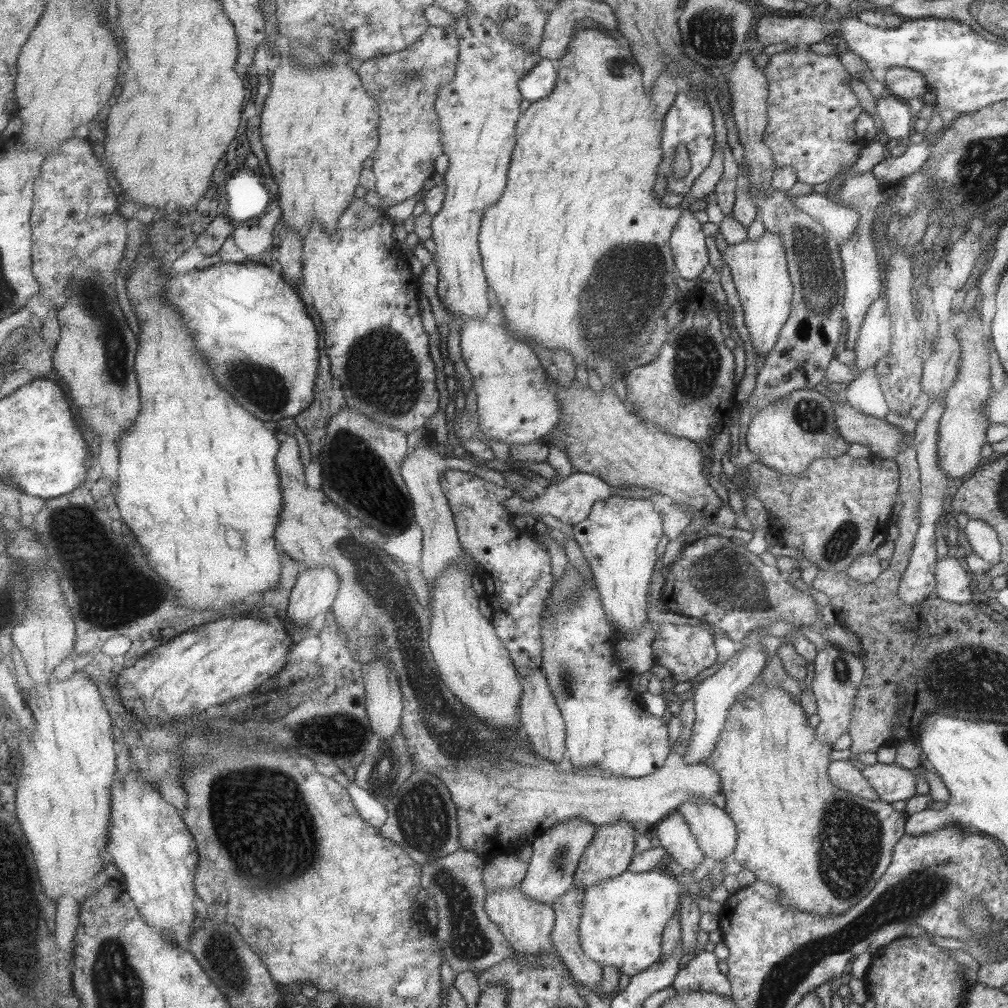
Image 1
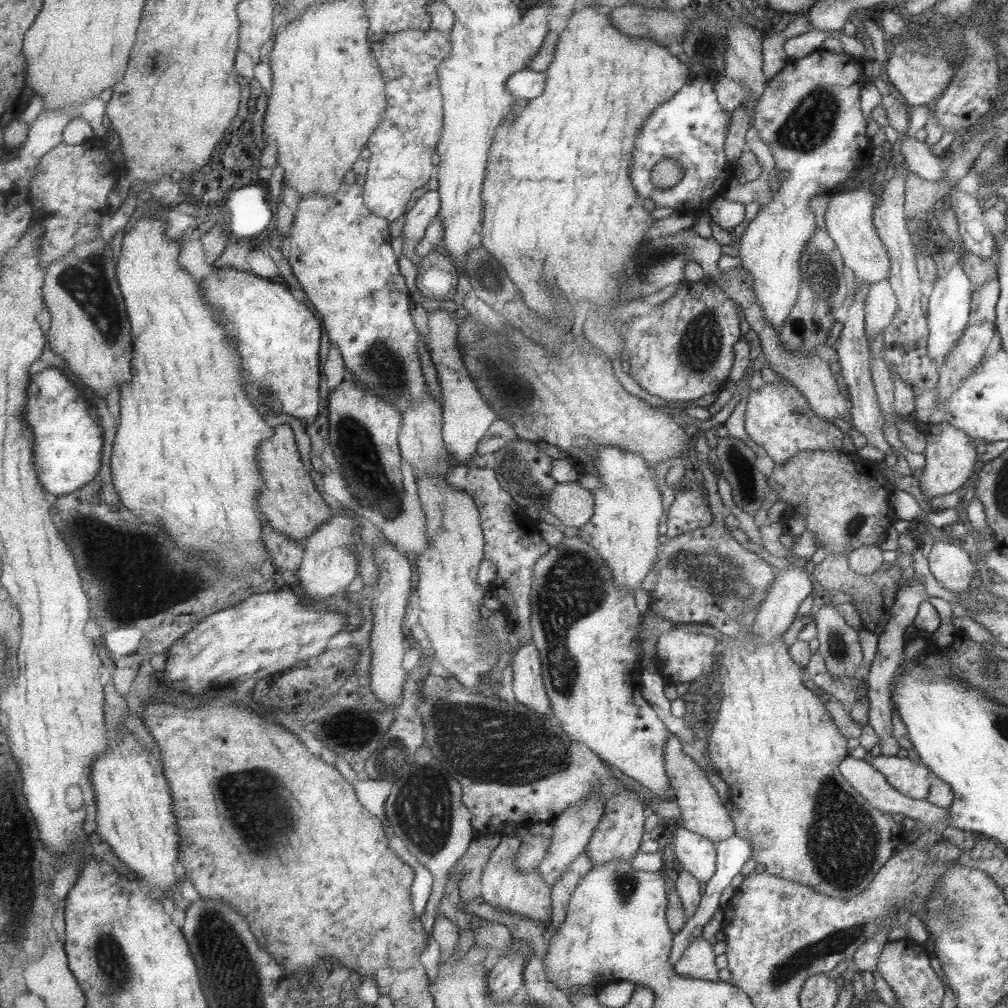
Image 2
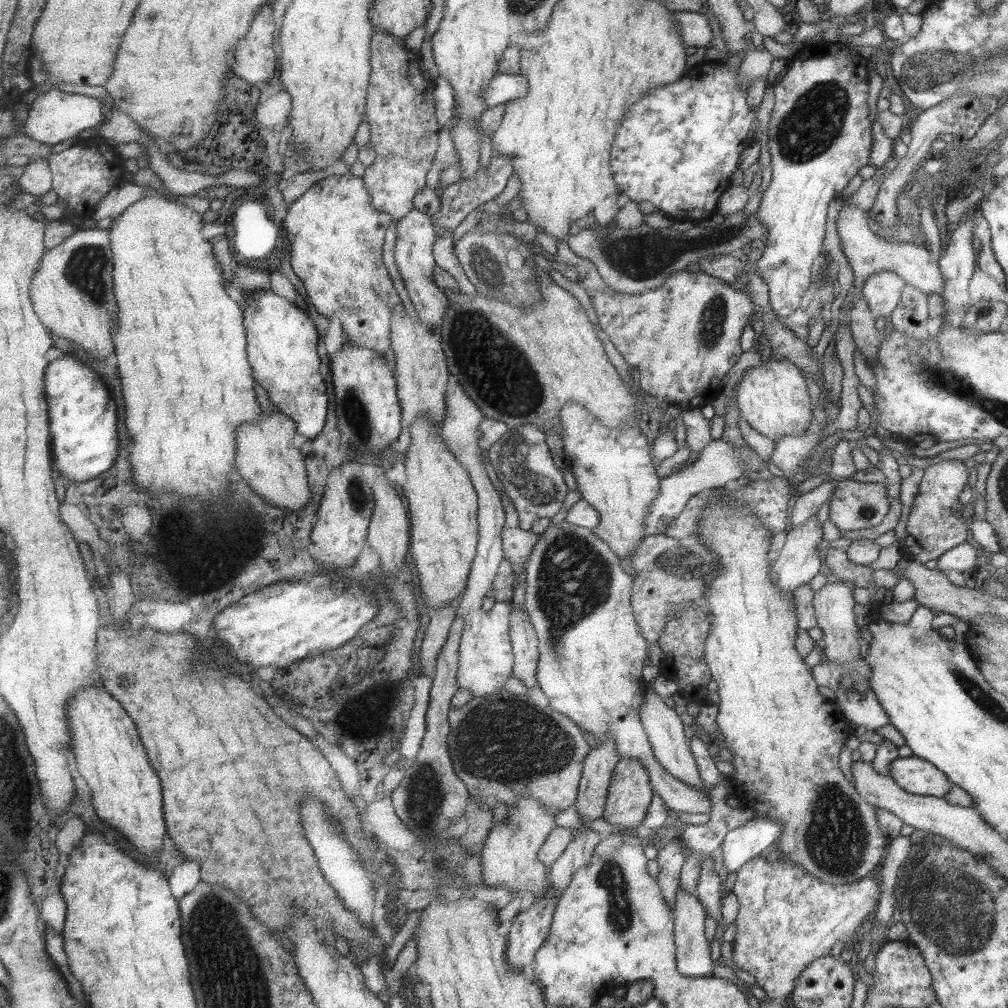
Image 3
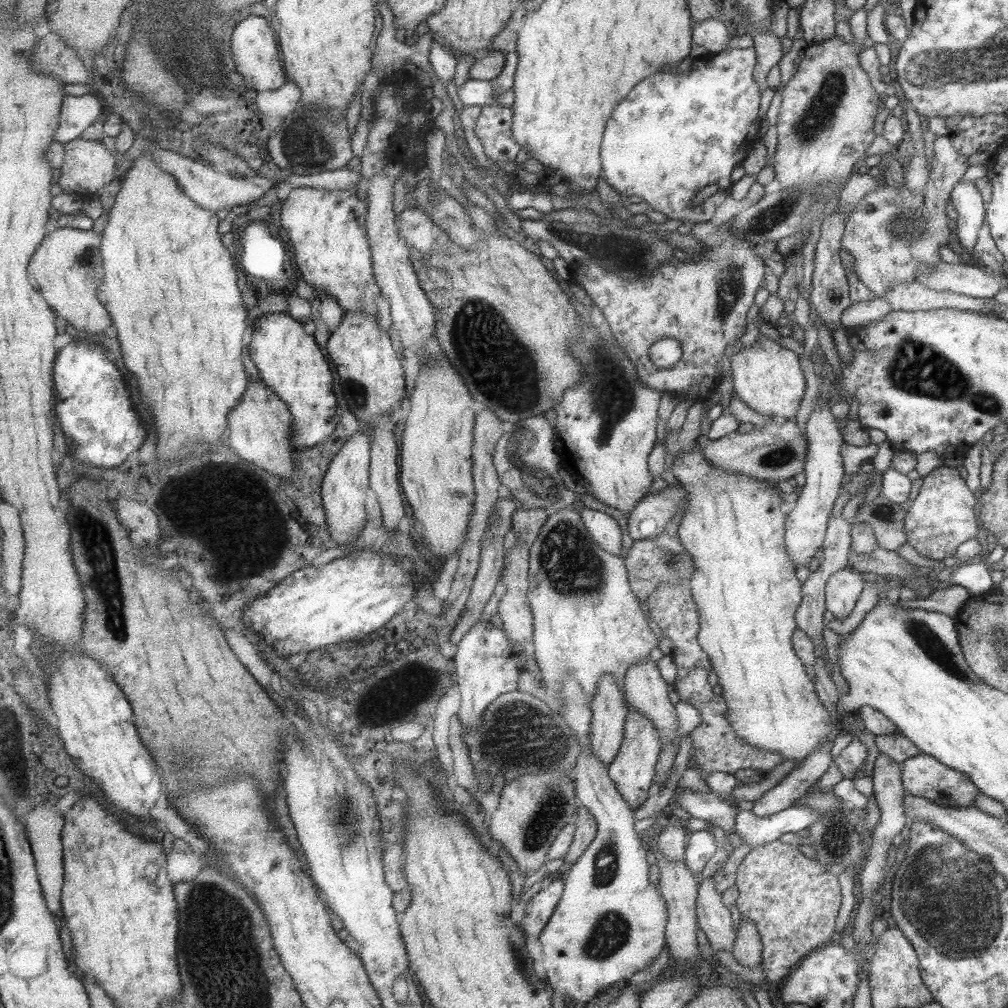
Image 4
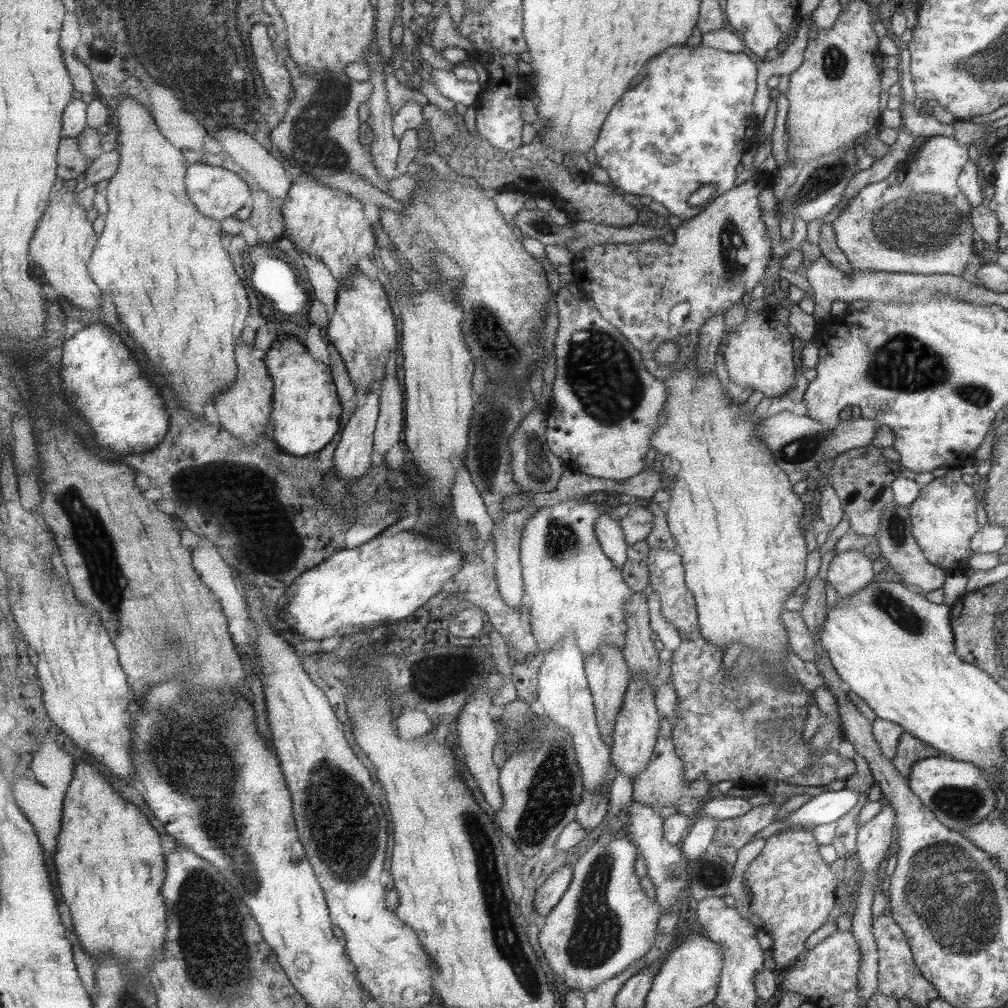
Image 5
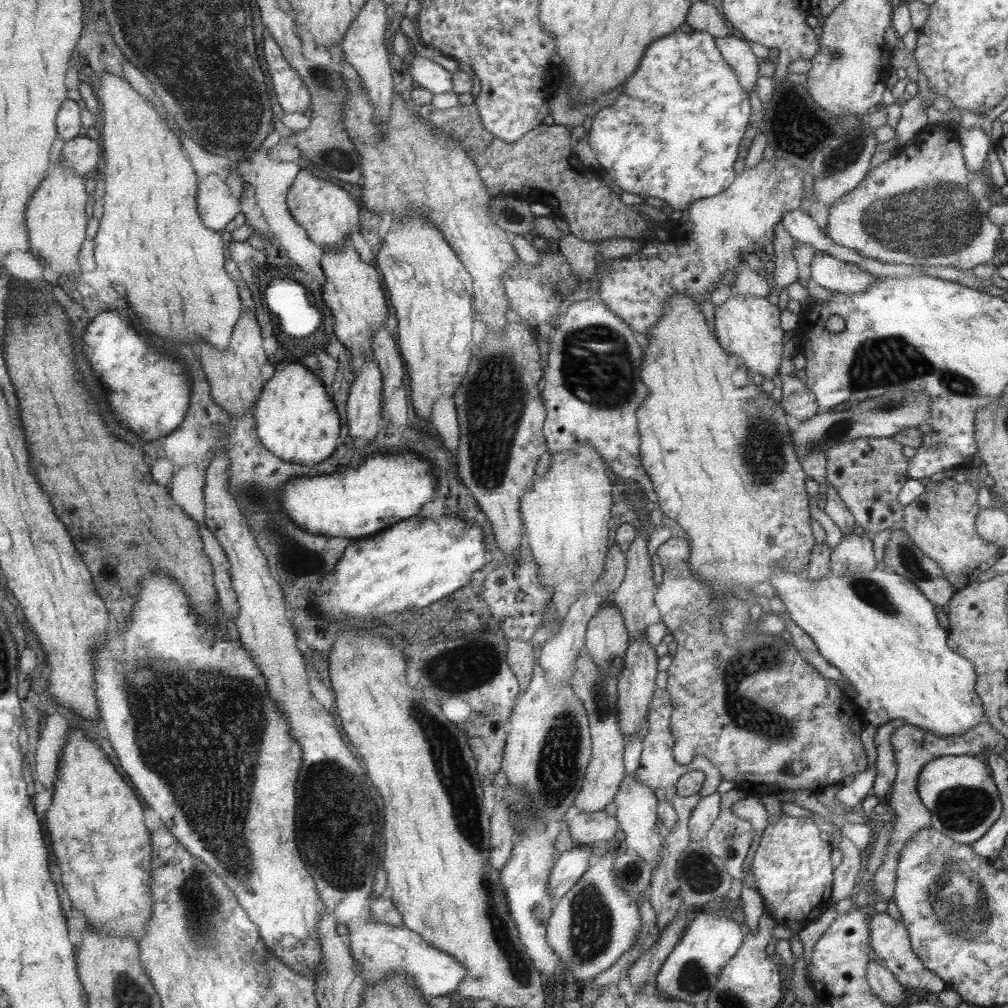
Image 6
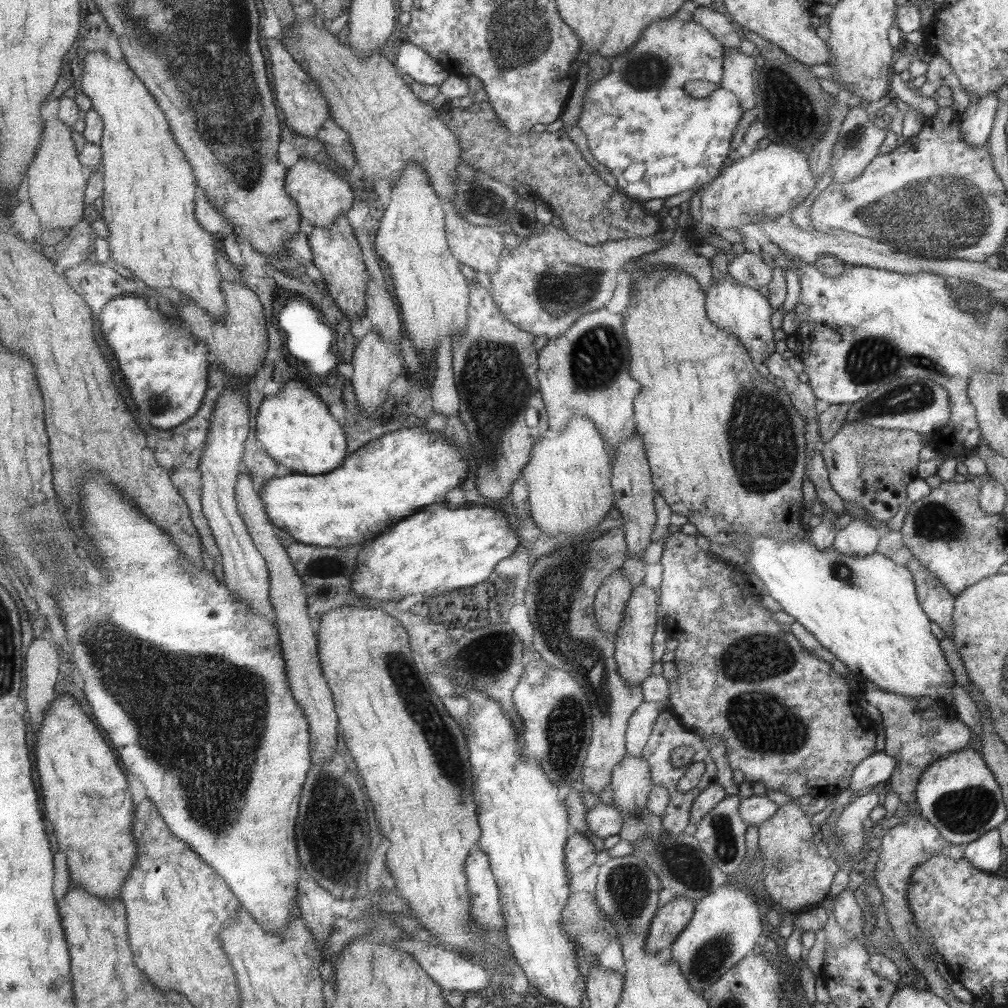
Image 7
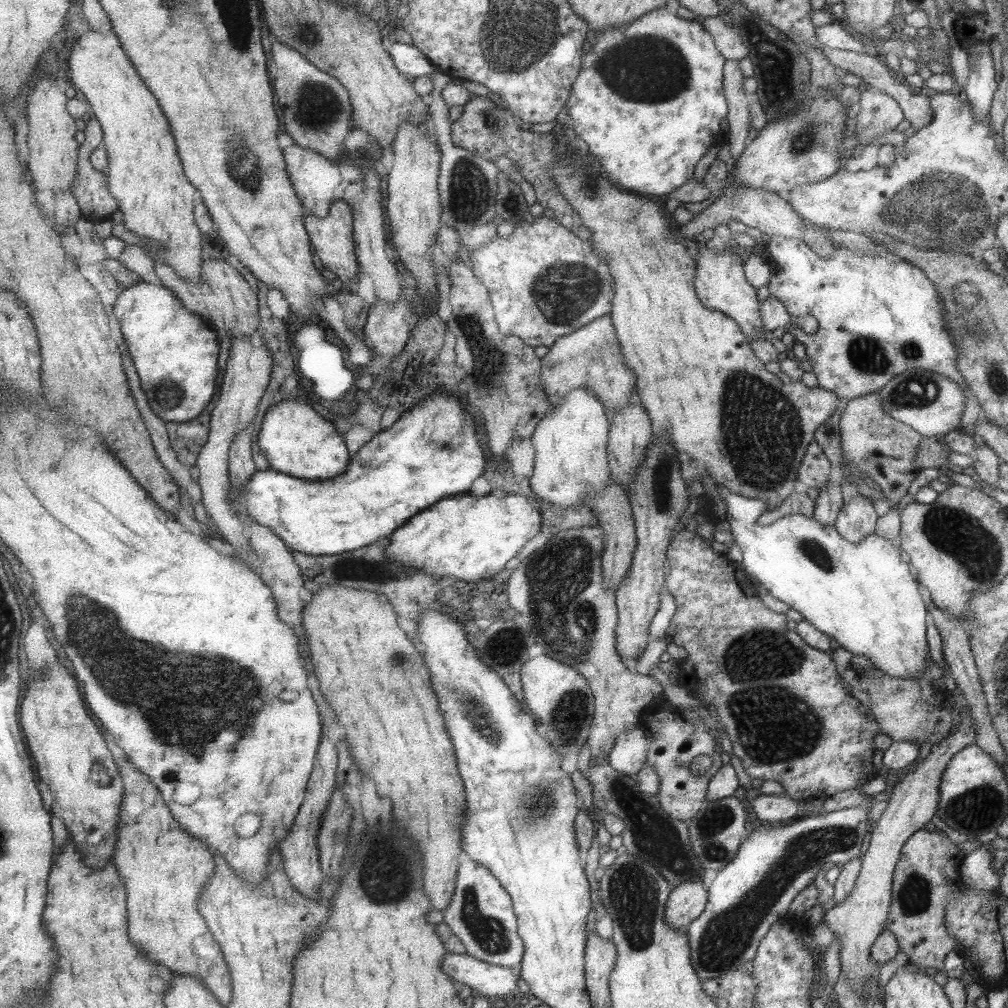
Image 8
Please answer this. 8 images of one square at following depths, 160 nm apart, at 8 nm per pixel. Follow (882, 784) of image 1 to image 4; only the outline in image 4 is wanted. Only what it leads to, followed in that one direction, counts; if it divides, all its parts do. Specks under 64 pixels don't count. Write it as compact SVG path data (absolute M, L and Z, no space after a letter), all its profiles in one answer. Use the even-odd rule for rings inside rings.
M923 753L900 762L900 780L905 793L915 796L915 798L929 800L931 804L937 804L941 808L973 807L973 802L979 792L971 785L968 776L947 768L932 756Z

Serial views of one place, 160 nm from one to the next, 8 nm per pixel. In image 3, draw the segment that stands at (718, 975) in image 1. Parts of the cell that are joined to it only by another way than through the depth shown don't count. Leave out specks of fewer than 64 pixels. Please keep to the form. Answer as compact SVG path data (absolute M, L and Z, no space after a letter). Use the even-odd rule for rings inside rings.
M678 888L672 909L675 921L676 968L683 976L707 977L711 970L709 946L703 936L703 908L693 898Z

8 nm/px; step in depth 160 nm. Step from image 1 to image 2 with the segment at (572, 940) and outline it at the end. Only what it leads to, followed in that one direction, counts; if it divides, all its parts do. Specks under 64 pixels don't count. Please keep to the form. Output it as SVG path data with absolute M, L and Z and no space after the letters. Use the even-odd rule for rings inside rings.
M581 853L573 864L568 866L568 870L564 872L551 886L552 895L552 918L548 925L547 930L554 932L563 925L566 912L568 912L569 902L574 894L574 891L580 884L580 881L592 869L591 861L587 857L587 853Z

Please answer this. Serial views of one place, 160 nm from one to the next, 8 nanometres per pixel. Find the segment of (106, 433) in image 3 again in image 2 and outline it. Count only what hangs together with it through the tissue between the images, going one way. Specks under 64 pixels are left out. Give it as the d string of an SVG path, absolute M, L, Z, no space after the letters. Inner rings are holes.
M47 367L41 372L34 373L26 389L28 403L24 408L24 420L34 434L35 468L40 483L52 498L82 489L91 480L97 478L97 472L102 465L105 440L101 425L91 417L89 404L85 402L83 395L79 394L67 375L57 368Z

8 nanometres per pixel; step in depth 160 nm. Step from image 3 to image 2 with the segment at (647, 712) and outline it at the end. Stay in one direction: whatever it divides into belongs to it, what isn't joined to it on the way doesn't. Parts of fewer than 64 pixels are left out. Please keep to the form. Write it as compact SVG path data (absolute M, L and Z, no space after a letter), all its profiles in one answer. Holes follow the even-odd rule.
M670 735L666 742L665 772L668 775L669 787L673 791L673 797L679 807L678 823L683 829L705 837L713 844L727 840L734 836L733 822L730 820L728 805L723 805L717 796L717 792L711 787L701 769L689 757L681 752L681 745L675 736Z

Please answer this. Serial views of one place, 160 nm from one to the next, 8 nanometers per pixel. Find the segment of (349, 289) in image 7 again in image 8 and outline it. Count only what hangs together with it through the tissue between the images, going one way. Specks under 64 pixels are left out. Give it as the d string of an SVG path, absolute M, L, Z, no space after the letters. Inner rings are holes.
M344 199L338 200L332 206L332 211L327 218L319 218L314 214L306 214L306 227L315 256L323 261L323 264L338 276L342 286L350 286L350 282L360 277L360 264L356 251L356 237L354 232L354 209Z

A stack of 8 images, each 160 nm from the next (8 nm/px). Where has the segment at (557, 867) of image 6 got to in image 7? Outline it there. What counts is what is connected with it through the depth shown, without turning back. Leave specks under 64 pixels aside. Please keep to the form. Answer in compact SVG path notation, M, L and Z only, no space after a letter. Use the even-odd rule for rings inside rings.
M571 832L568 844L565 844L565 872L568 878L573 878L585 872L594 864L597 853L593 844L581 832Z

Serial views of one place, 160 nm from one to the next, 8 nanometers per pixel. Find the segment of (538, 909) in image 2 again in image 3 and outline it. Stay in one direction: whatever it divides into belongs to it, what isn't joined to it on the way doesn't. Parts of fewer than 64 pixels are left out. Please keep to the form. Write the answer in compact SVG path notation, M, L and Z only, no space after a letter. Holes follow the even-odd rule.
M519 797L507 808L507 821L495 825L489 831L488 839L482 851L481 872L483 885L504 891L531 890L534 900L550 891L544 864L537 861L537 850L543 844L547 833L555 828L554 818L557 809L547 811L533 797Z

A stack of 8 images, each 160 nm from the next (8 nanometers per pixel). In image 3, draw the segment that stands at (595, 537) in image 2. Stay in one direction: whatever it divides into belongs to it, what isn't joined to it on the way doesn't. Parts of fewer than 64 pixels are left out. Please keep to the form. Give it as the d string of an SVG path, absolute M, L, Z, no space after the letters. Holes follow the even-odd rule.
M576 402L566 403L560 411L560 439L568 470L572 472L577 490L599 514L599 524L592 533L605 541L610 549L620 558L630 556L636 546L646 536L646 518L652 502L659 493L659 478L649 460L647 440L639 434L637 424L621 428L607 428L587 412L583 405Z

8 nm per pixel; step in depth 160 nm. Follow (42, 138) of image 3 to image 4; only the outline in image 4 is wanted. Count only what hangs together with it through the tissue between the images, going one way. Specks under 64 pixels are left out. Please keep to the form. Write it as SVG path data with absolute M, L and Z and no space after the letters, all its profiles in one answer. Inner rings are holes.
M93 91L81 96L65 95L59 115L59 124L54 140L63 145L72 142L87 130L105 113L105 103L101 96Z

